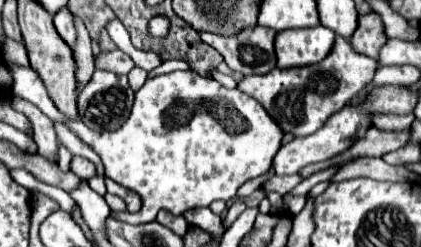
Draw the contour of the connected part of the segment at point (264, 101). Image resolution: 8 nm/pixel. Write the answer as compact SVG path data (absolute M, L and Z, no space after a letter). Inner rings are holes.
M336 35L336 45L332 45L332 53L328 53L324 61L292 69L276 67L272 69L272 73L266 75L242 77L238 81L238 89L254 97L286 133L300 137L318 131L332 113L340 111L354 95L358 95L372 81L374 73L376 61L364 57L362 53L356 53L350 41L344 41L344 37Z

